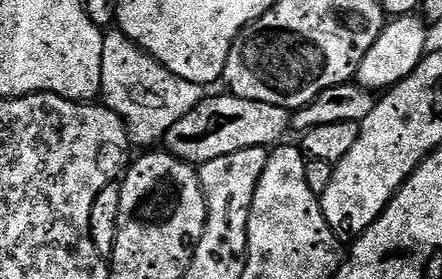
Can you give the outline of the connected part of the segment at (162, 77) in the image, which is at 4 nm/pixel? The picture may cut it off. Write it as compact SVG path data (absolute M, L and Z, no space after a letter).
M110 30L104 35L104 58L100 58L100 82L102 83L101 103L112 109L121 120L126 121L126 130L135 145L157 145L154 143L157 140L159 143L166 132L172 130L172 126L176 126L176 122L180 122L180 118L184 118L184 114L188 114L188 110L192 110L204 98L203 85L188 82L172 74L172 70L168 70L159 60L149 56L138 44L133 44L120 30Z

